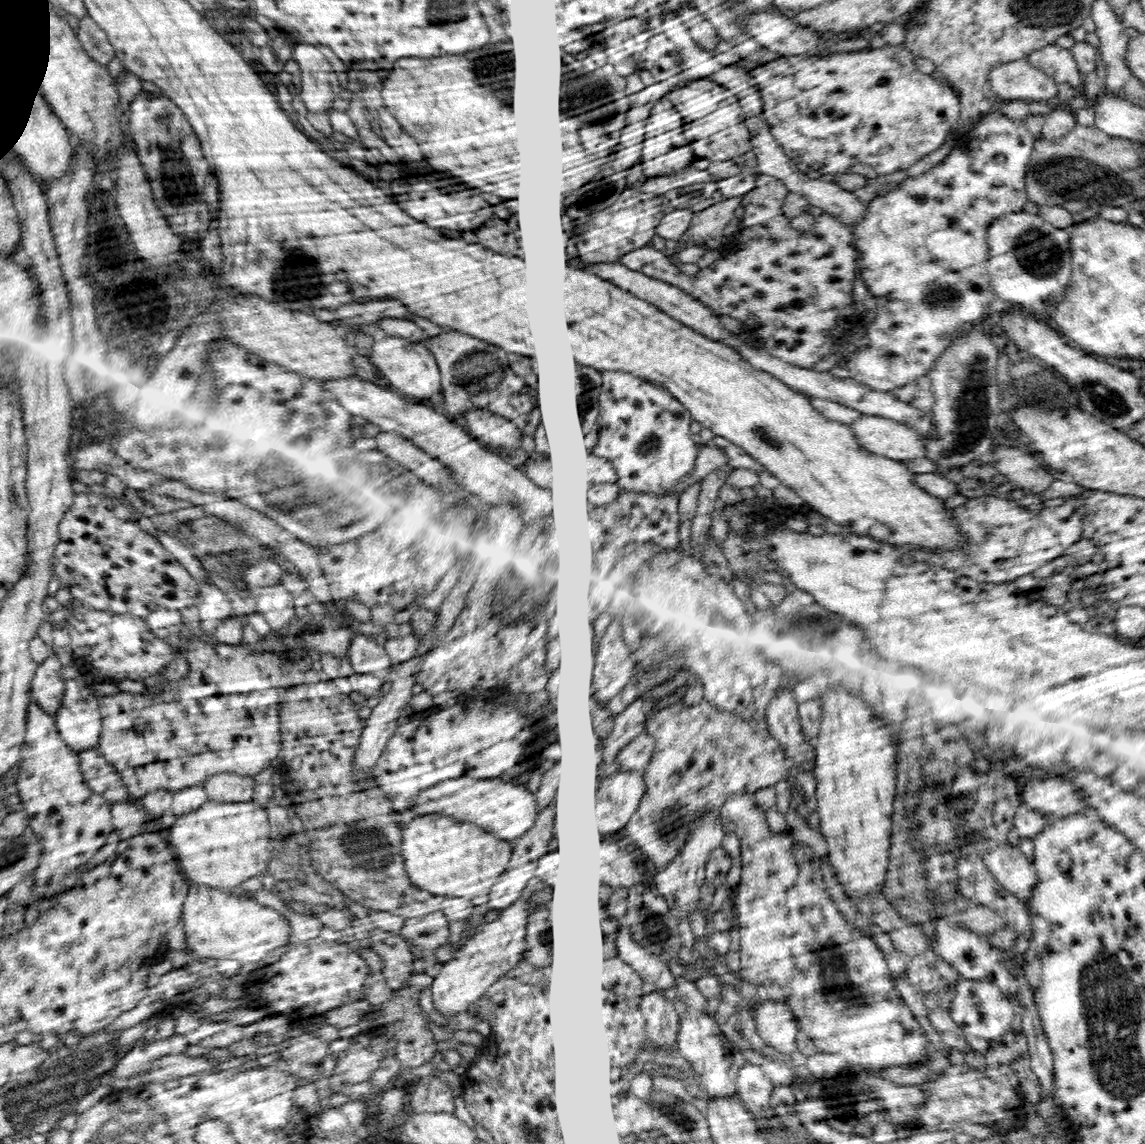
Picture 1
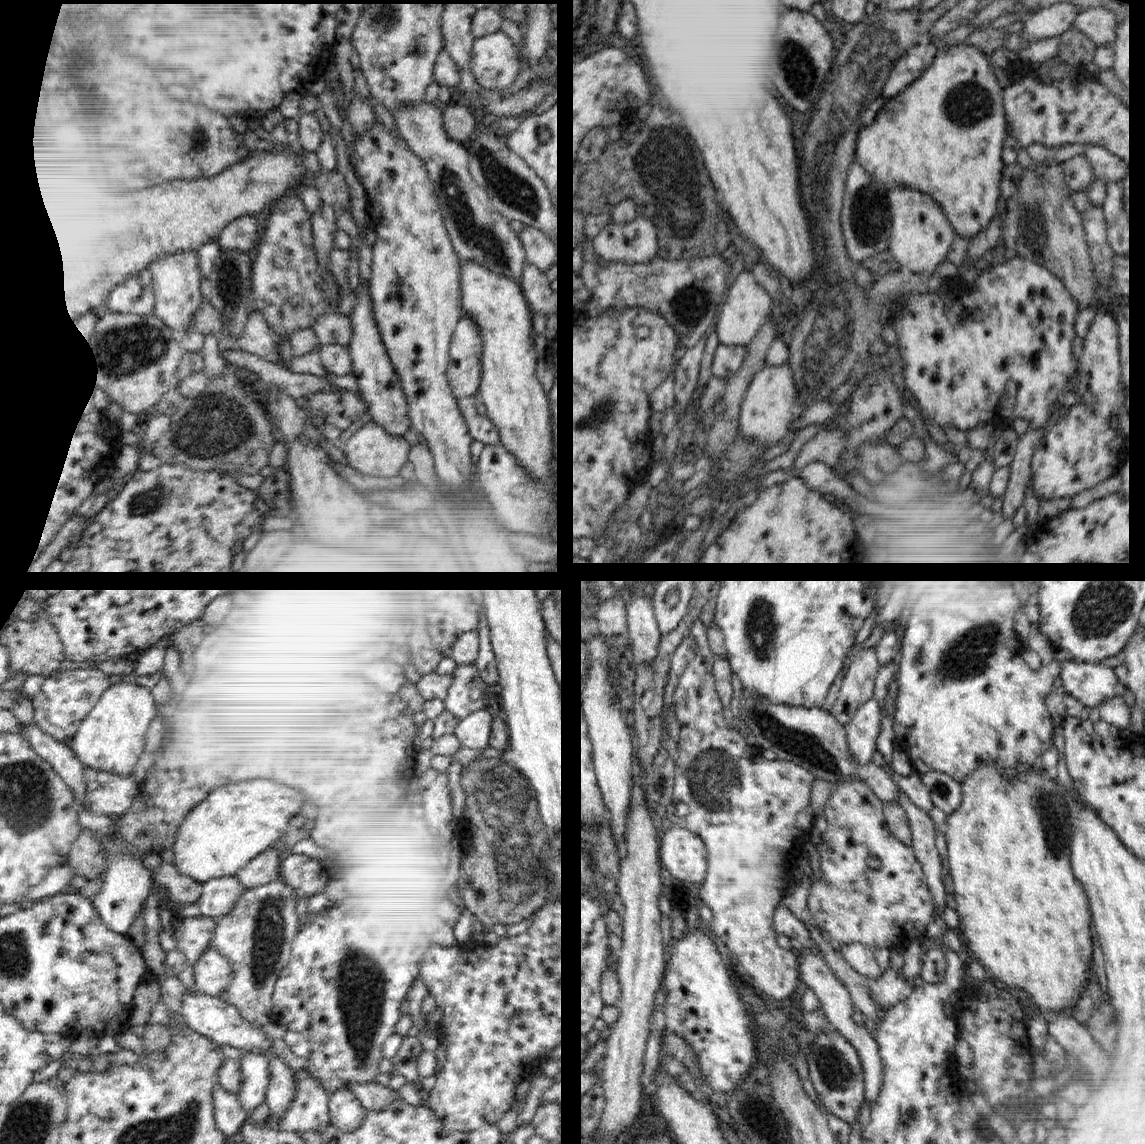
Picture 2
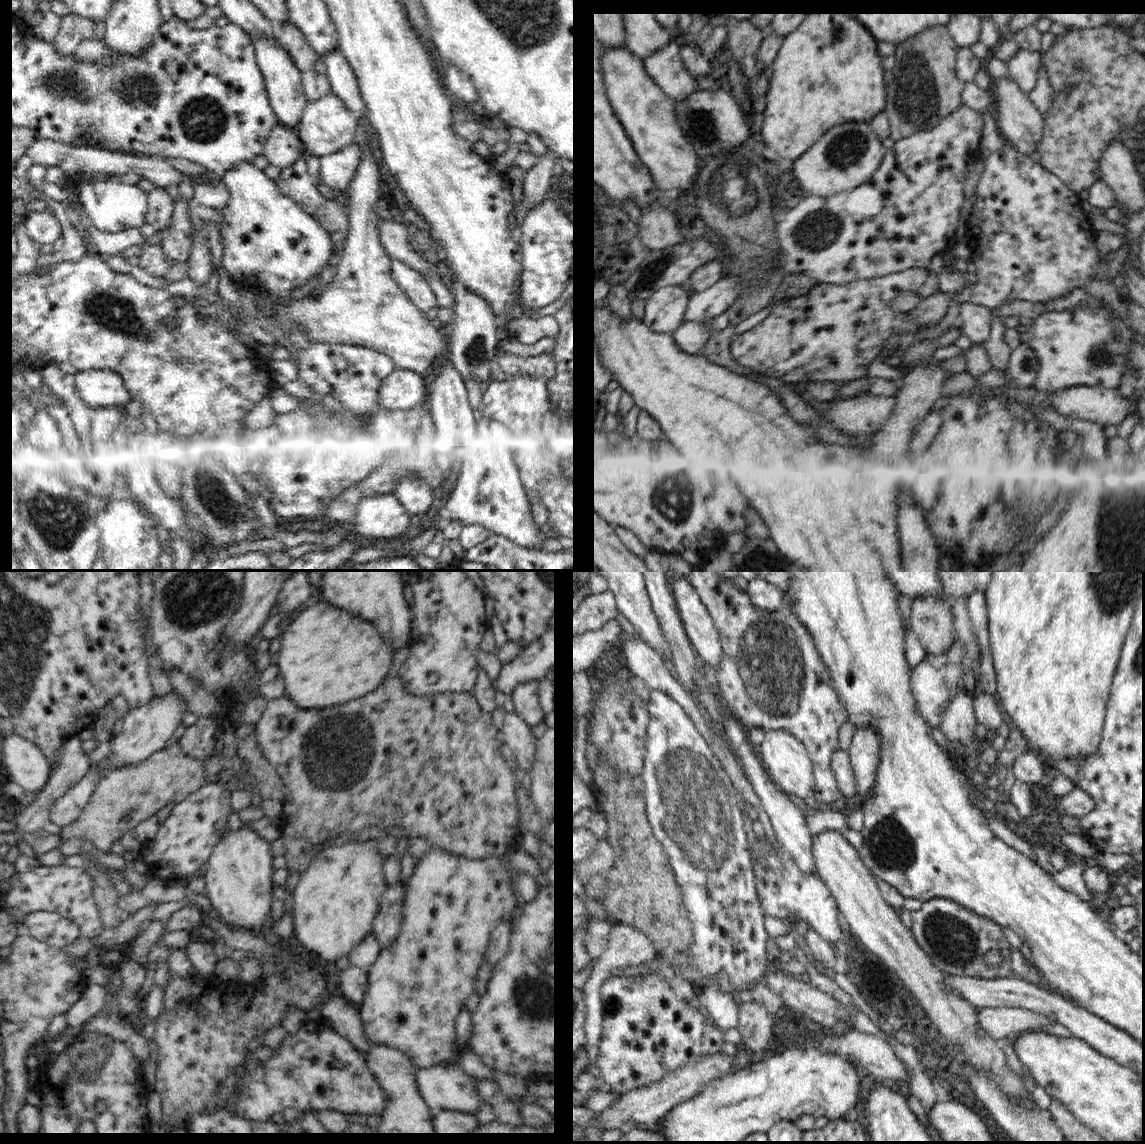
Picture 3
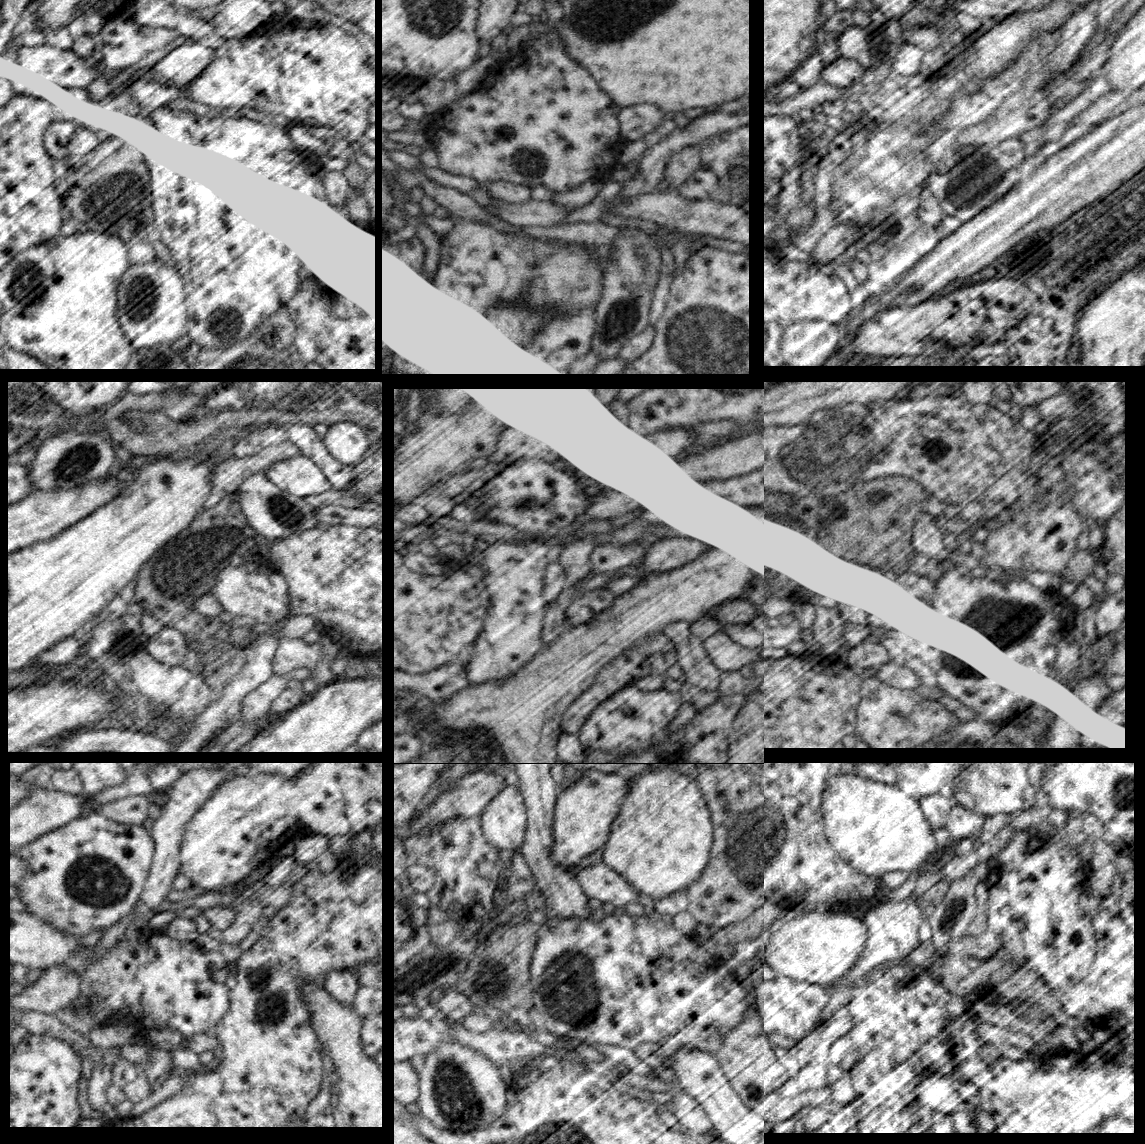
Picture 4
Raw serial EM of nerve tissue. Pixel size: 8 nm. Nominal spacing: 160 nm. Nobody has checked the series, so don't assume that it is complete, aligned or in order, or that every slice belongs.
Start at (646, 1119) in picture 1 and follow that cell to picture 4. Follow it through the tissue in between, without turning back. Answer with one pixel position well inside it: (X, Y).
(461, 1090)

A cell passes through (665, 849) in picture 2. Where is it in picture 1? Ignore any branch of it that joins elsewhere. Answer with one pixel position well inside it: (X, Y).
(406, 366)

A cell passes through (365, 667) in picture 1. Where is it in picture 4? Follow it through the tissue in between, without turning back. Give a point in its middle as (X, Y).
(726, 655)

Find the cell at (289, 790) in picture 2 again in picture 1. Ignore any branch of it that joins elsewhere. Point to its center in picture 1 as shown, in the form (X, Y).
(221, 845)

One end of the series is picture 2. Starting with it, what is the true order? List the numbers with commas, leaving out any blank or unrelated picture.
2, 4, 3, 1

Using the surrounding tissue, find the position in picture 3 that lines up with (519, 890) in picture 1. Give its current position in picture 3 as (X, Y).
(271, 611)

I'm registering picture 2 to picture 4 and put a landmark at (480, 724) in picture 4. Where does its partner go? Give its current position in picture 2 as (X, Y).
(466, 454)

